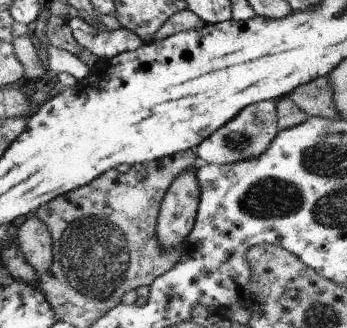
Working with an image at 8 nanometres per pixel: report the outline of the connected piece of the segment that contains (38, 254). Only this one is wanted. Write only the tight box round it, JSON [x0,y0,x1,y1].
[16,213,52,274]

